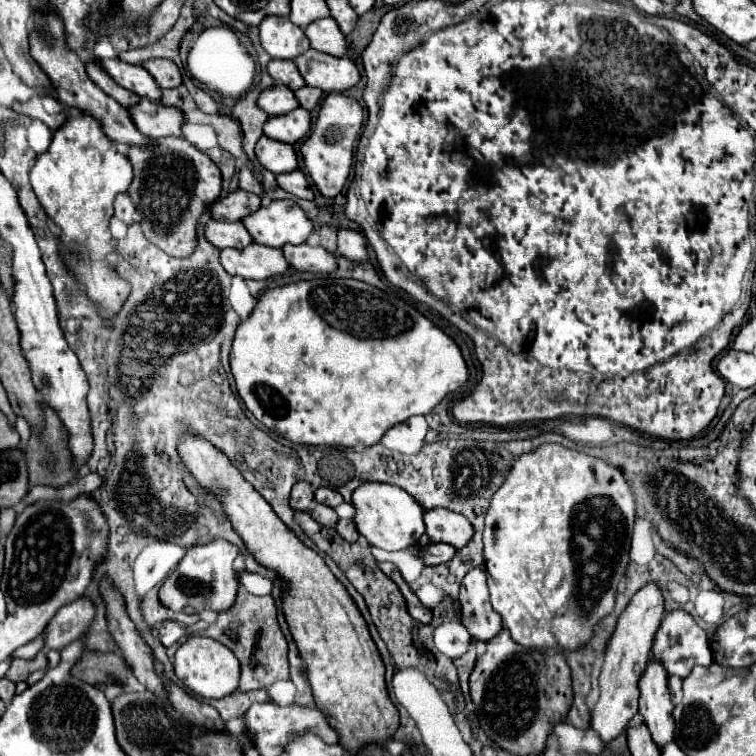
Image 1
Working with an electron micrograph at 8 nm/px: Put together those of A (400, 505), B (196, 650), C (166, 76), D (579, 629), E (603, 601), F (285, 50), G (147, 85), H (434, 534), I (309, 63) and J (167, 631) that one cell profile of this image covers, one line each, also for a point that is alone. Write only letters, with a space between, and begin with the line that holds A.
A
B
C
D E
F
G
H
I
J

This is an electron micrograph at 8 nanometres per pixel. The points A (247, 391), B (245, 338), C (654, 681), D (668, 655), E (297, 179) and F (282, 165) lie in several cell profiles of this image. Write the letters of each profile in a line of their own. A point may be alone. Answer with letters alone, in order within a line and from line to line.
A B
C
D
E
F

